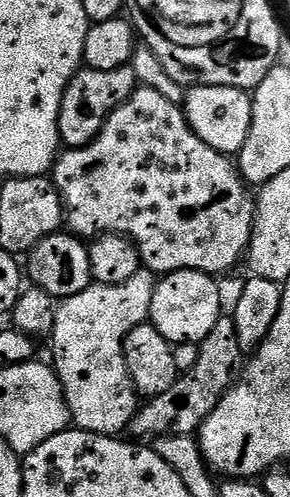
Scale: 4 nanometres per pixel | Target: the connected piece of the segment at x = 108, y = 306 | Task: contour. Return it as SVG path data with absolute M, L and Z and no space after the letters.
M141 270L137 271L132 277L128 277L128 281L124 281L124 285L104 285L103 283L94 283L88 289L84 289L84 293L76 293L76 297L68 297L61 300L56 307L56 321L54 322L54 330L52 332L52 340L54 339L54 360L52 366L55 373L59 377L60 385L63 386L64 397L67 399L67 407L70 410L70 418L73 426L79 431L91 431L97 435L112 435L115 437L123 434L122 430L129 428L134 422L134 414L138 412L140 406L140 396L134 389L134 382L128 373L128 365L124 361L124 341L128 337L128 333L132 333L132 329L136 329L136 325L147 322L150 318L150 306L152 305L152 297L156 290L156 276L153 271Z

